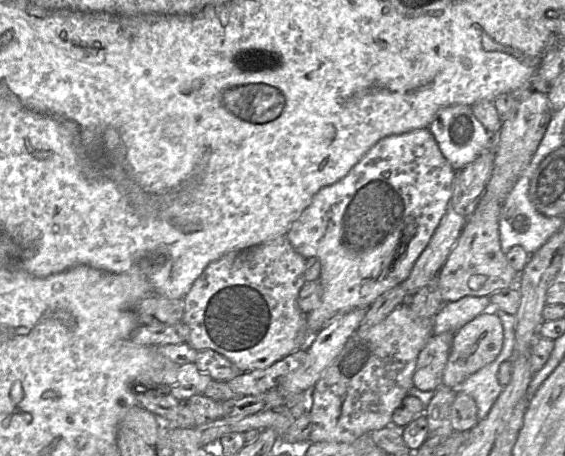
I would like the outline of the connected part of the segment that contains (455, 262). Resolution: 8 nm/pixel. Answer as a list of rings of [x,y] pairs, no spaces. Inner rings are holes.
[[[490,201],[481,211],[468,216],[468,221],[438,273],[438,285],[445,303],[457,301],[466,296],[490,297],[496,291],[513,288],[519,281],[520,273],[507,261],[499,240],[499,218],[502,205]]]

